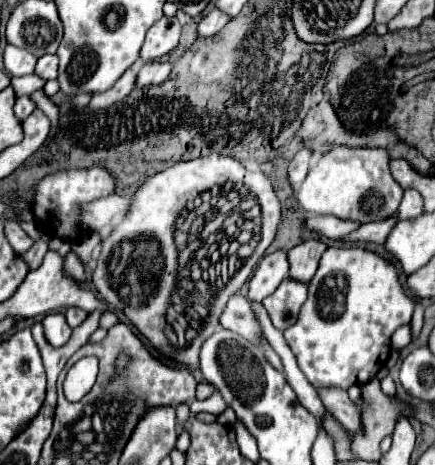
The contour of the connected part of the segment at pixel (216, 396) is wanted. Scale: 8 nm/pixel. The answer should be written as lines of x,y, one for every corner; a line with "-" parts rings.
217,391
209,399
205,399
205,401
193,401
189,407
191,407
193,413
207,411
207,413
213,413
213,415
219,415
219,413
223,413
227,409
225,401
221,399
221,393
217,393

